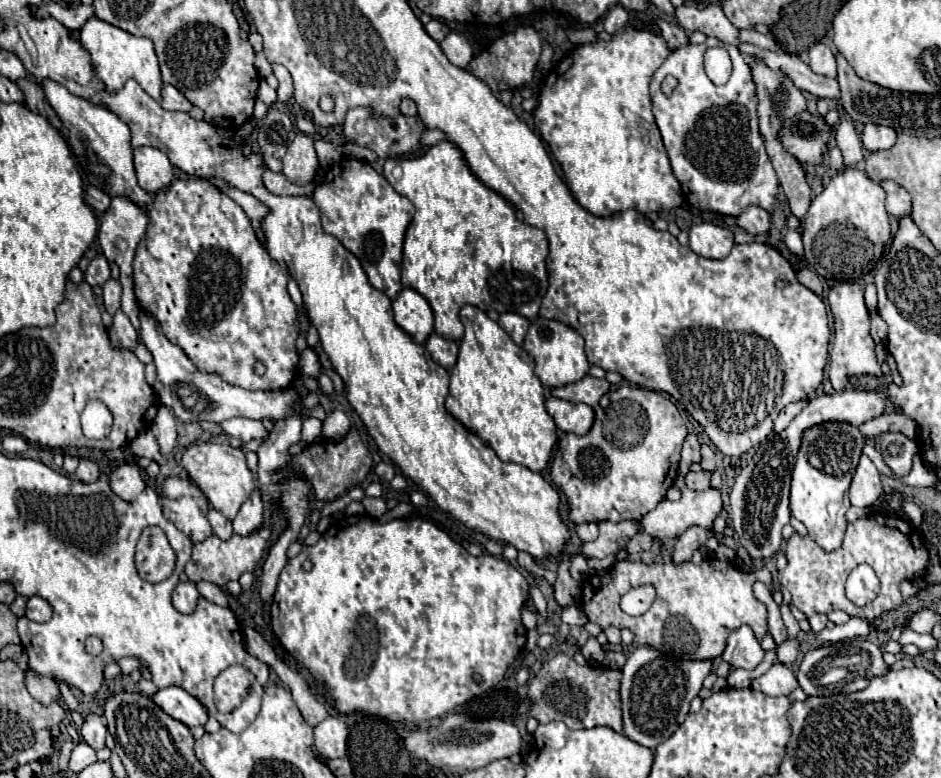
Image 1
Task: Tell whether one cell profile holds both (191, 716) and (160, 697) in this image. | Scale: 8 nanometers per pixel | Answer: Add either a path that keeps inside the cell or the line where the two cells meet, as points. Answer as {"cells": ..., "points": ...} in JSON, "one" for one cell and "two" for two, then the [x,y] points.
{"cells":"one","points":[[182,696]]}

